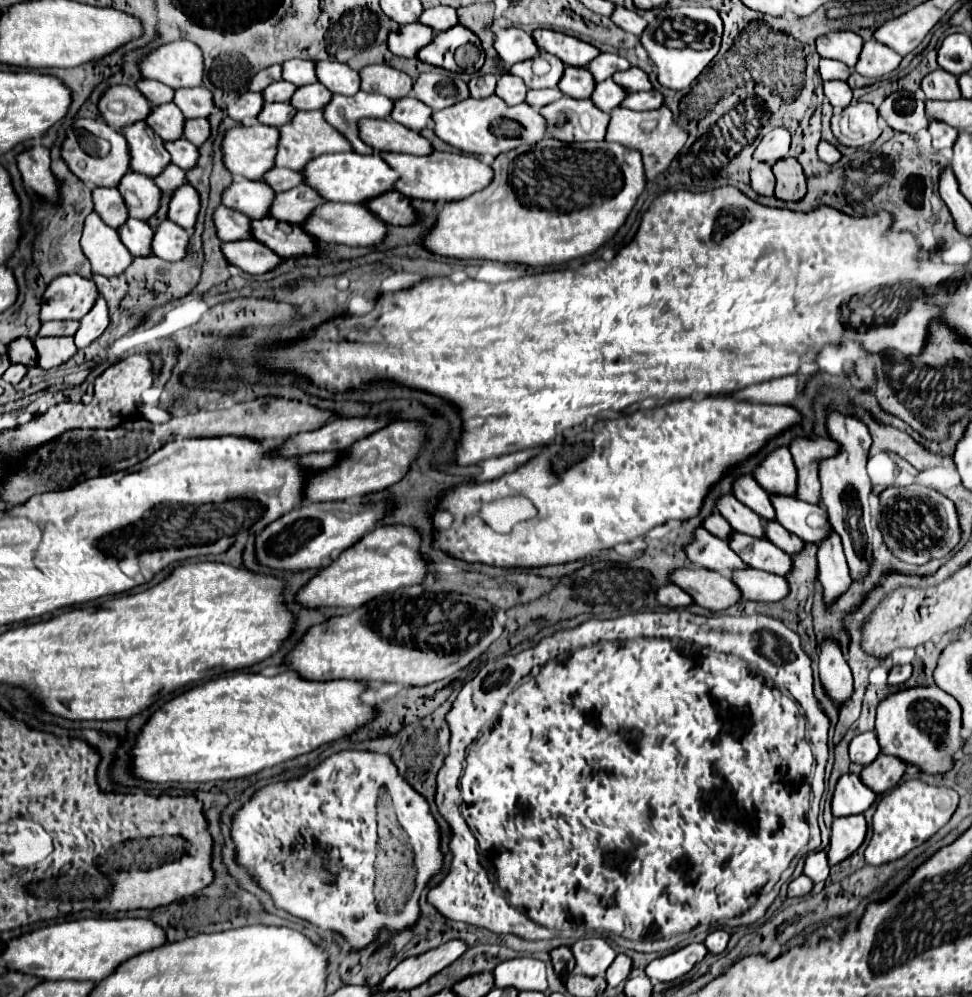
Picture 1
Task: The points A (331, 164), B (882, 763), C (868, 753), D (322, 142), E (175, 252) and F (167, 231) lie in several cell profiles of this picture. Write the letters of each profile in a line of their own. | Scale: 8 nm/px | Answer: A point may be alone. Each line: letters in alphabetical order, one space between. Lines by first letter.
A
B
C
D
E F

